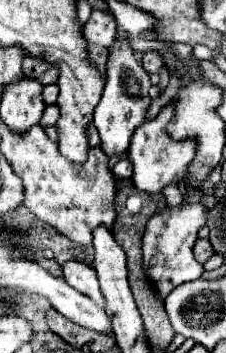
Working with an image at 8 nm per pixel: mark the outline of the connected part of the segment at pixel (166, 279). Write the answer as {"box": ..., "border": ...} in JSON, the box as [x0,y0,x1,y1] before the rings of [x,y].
{"box":[143,193,205,297],"border":[[[187,193],[183,201],[185,205],[181,209],[167,207],[165,211],[153,215],[143,235],[143,265],[161,297],[167,297],[171,289],[203,275],[203,265],[193,257],[193,243],[197,239],[197,231],[205,225],[205,207],[199,203],[199,197],[191,193]]]}

